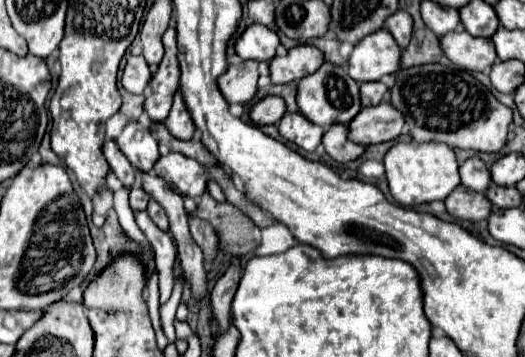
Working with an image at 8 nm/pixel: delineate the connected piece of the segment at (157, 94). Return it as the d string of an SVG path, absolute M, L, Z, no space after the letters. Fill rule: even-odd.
M175 21L169 23L167 31L163 33L165 57L159 65L159 71L151 79L151 95L145 101L145 111L153 121L165 121L171 109L173 93L177 91L179 83L179 63L177 63L177 29Z

